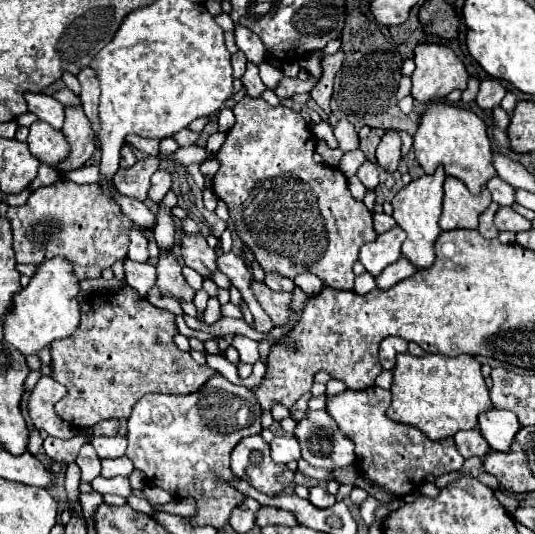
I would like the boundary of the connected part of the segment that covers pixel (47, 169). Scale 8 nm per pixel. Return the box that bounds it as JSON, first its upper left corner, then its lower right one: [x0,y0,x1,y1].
[30,164,60,190]

